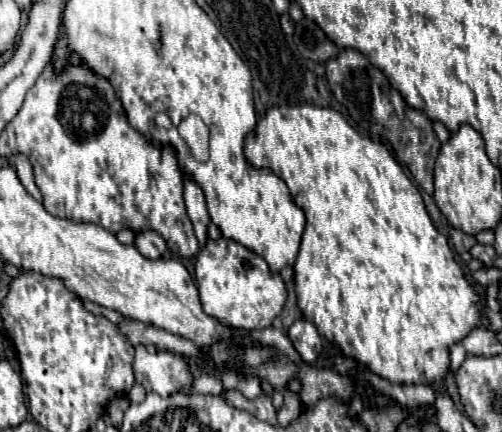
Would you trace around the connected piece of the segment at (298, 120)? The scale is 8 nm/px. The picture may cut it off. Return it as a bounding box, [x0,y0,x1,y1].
[244,104,480,384]

